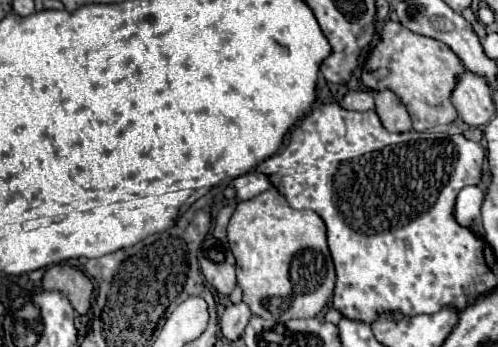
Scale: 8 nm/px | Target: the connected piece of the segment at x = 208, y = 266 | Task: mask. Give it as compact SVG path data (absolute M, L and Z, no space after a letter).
M226 249L224 251L224 261L222 263L214 263L204 253L200 253L198 263L200 263L202 275L206 275L206 281L218 293L230 295L230 291L236 287L236 261L234 261L234 255Z

